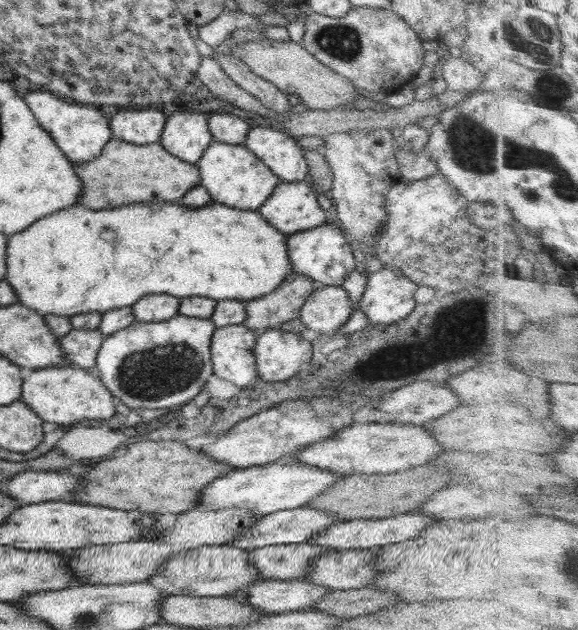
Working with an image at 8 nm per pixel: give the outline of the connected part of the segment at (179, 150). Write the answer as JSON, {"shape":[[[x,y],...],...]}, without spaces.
{"shape":[[[179,112],[166,118],[160,144],[173,156],[197,164],[205,149],[214,141],[208,127],[208,114]]]}

